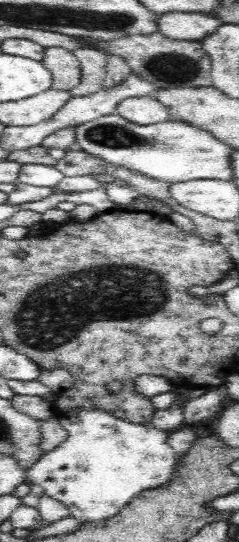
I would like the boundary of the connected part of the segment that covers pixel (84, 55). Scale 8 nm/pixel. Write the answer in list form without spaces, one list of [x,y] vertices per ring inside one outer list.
[[[81,47],[72,52],[79,60],[82,74],[80,84],[70,89],[71,95],[83,97],[104,89],[103,82],[108,55],[94,47]]]

